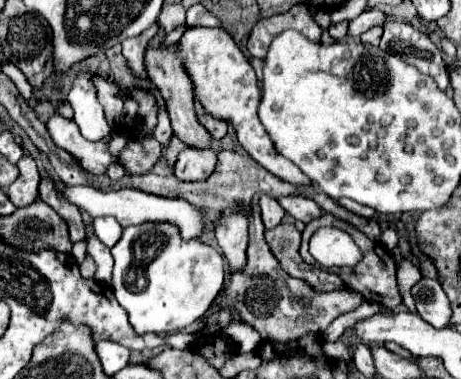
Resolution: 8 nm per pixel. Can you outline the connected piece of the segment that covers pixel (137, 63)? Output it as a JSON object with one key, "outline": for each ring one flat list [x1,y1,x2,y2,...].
{"outline":[[154,23,150,29,146,29,144,33,140,33,138,37,126,39,122,43,122,55,132,71,132,75,136,75,138,79,146,79,146,67,144,67,144,55,146,55,146,47,152,41,152,37,158,33,158,25]]}

